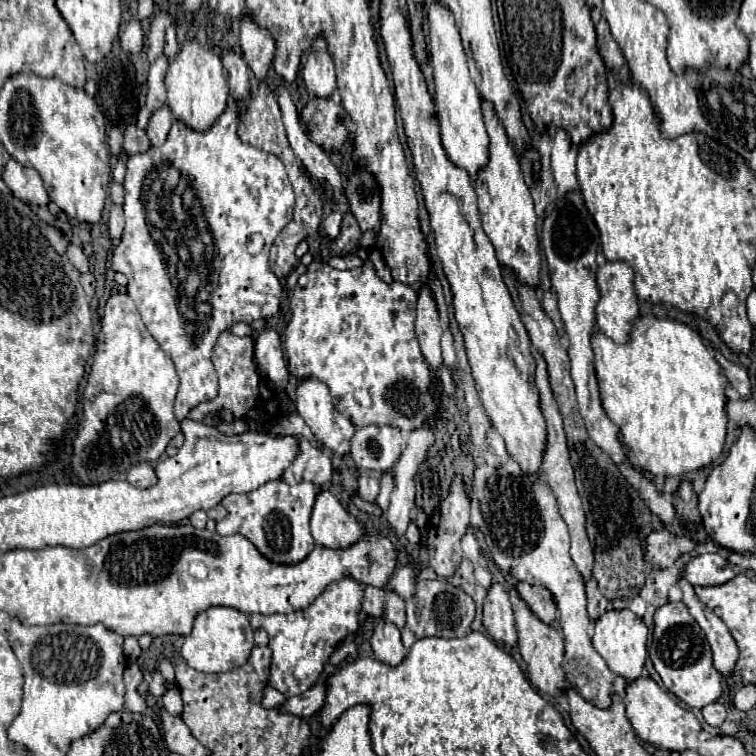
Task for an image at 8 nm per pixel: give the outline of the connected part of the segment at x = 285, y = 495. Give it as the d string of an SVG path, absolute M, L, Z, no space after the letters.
M271 480L253 492L229 494L221 502L229 514L223 522L217 524L217 532L221 536L243 534L267 560L275 564L299 564L315 548L309 530L309 518L319 492L321 488L313 482L289 486L283 480Z

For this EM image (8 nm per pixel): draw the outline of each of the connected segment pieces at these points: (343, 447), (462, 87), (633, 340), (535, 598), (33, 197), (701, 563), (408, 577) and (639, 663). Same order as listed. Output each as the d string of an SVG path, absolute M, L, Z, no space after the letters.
M307 378L299 384L297 388L297 412L301 414L301 418L305 420L305 424L311 428L311 432L315 434L317 442L327 448L333 456L337 458L343 458L349 454L351 450L351 438L355 434L355 426L351 424L351 420L347 416L341 416L335 406L333 406L333 400L329 396L329 390L327 386L323 386L323 382L319 382L317 378Z
M441 2L431 4L429 8L429 28L431 28L431 62L433 62L433 78L435 78L435 110L441 126L441 142L449 156L449 160L467 170L471 178L489 162L489 138L485 132L481 98L477 94L475 84L471 82L465 50L459 38L459 30L451 12Z
M643 316L633 322L627 344L613 344L605 334L591 336L595 352L595 370L601 402L607 416L619 426L623 444L633 452L635 462L655 476L683 476L711 466L723 452L727 436L727 376L715 360L713 350L703 344L701 336L683 322Z
M525 582L517 584L517 592L521 596L521 600L527 604L527 608L545 624L553 624L553 620L557 618L557 610L555 610L555 602L551 602L551 594L547 594L547 590L539 588L539 586L531 586Z
M11 158L5 164L1 178L11 188L15 198L19 198L23 202L39 204L39 206L45 206L49 202L49 196L45 192L45 186L43 186L43 180L39 178L39 174L31 168L21 166L17 160Z
M699 554L685 566L683 574L693 586L721 586L735 578L729 562L719 554Z
M411 564L399 568L399 570L393 574L393 578L389 580L387 588L395 590L401 598L409 598L409 596L413 594L413 590L415 590L415 572L413 572Z
M609 610L595 622L593 628L593 646L605 658L607 666L627 682L639 678L643 664L647 660L647 626L631 610Z

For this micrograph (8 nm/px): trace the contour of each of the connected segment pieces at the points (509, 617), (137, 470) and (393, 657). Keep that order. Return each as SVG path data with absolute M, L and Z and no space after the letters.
M493 584L487 592L483 606L483 626L497 644L509 648L517 646L519 636L515 630L513 606L509 602L509 594L503 590L501 584Z
M143 462L139 466L131 466L131 470L127 472L127 482L137 488L151 488L157 482L157 476L153 466Z
M381 622L371 636L371 648L379 662L397 666L405 658L405 648L401 644L401 634L395 624Z

